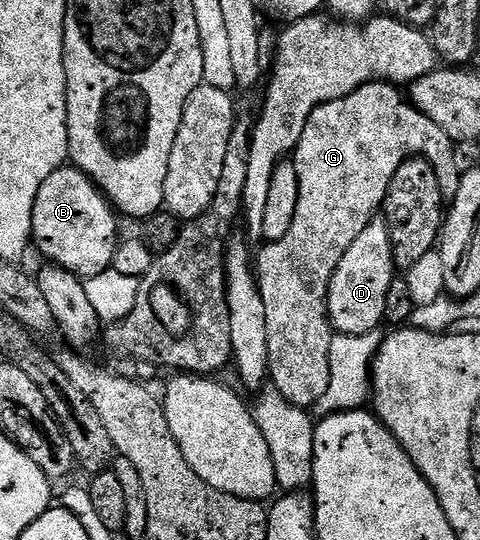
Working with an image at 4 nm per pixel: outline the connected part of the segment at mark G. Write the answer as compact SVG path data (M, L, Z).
M367 83L359 87L354 93L350 93L338 101L330 101L326 105L314 109L314 113L310 113L310 121L306 121L306 129L302 129L302 137L298 141L294 152L294 162L298 173L298 205L295 210L294 221L291 222L290 229L287 230L284 237L280 240L265 242L259 248L259 250L261 249L260 255L258 251L258 256L254 263L260 284L260 292L262 293L262 301L266 305L266 338L268 344L270 344L270 353L268 354L270 383L276 393L284 397L286 401L293 403L296 407L315 408L318 397L322 397L322 393L326 393L326 385L330 385L330 343L334 334L332 322L328 316L330 277L334 277L334 269L338 269L338 261L342 261L342 253L346 253L346 249L350 249L350 245L354 245L355 239L362 234L362 229L366 229L366 225L370 225L370 221L377 218L378 212L383 208L386 193L390 189L390 181L394 177L394 173L398 173L398 165L402 165L407 159L417 157L426 159L438 177L438 185L441 193L444 194L445 200L451 201L454 195L458 193L462 166L460 167L459 161L456 160L457 144L452 142L449 135L442 133L442 129L438 129L438 125L434 125L434 121L430 121L430 117L426 117L426 113L419 111L406 98L405 92L403 95L400 91L403 90L391 83Z

